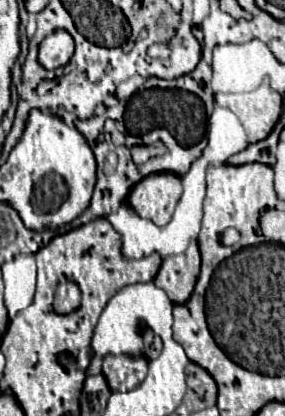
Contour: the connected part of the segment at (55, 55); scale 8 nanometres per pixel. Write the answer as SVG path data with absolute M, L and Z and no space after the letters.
M58 29L58 31L50 33L48 37L44 37L44 41L40 43L38 63L44 69L58 69L70 61L72 53L74 53L72 37L66 31Z

